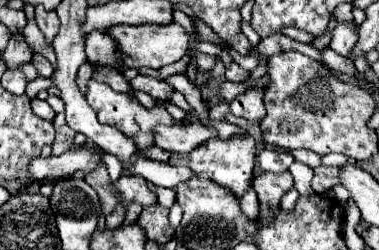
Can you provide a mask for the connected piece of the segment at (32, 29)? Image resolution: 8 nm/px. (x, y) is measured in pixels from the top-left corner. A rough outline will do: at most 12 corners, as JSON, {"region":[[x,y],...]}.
{"region":[[29,22],[23,30],[25,42],[35,46],[37,54],[43,54],[55,64],[53,48],[45,44],[45,36],[35,22]]}

